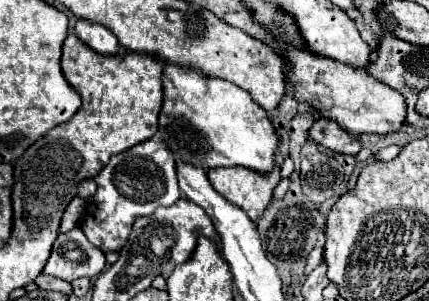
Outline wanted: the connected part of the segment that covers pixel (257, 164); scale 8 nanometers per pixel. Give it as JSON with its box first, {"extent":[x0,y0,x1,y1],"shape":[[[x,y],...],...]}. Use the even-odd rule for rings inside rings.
{"extent":[158,62,280,174],"shape":[[[164,62],[164,106],[158,134],[176,160],[204,170],[244,166],[258,174],[272,172],[280,142],[268,112],[246,90],[170,62]]]}

